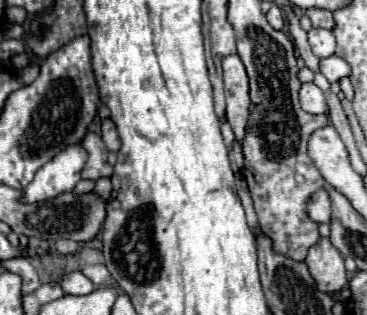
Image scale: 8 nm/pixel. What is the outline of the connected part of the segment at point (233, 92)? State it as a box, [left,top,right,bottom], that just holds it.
[222,54,250,140]

